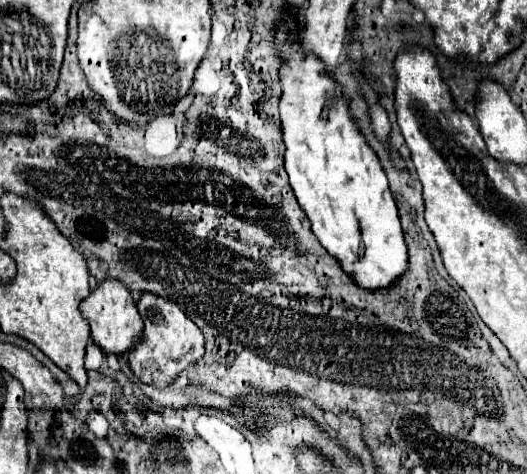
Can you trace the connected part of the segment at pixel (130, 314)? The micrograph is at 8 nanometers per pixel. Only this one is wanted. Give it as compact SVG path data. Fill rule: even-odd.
M106 281L96 287L94 293L80 305L82 319L90 325L90 337L96 347L100 347L104 353L124 355L126 351L132 351L142 341L142 319L138 315L136 303L130 295L130 291L118 283L118 281Z

